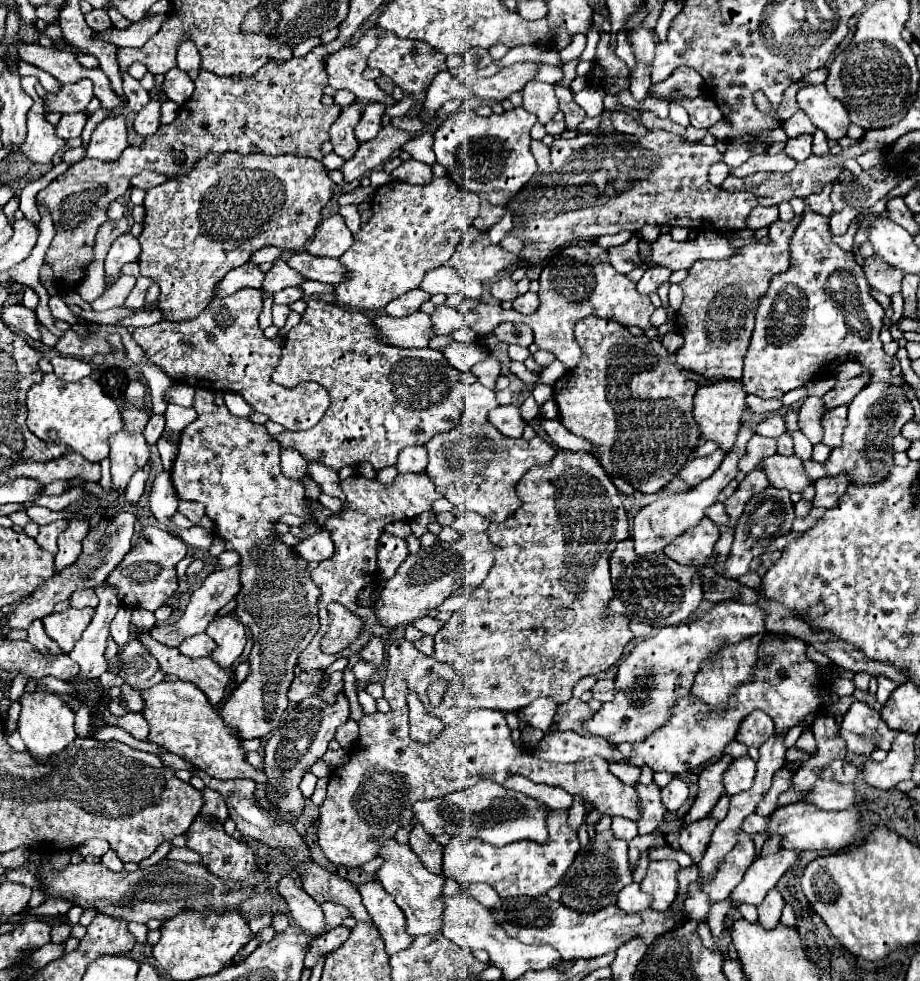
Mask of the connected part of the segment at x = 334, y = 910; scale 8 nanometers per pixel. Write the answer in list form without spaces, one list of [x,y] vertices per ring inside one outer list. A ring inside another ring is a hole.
[[[322,904],[322,910],[324,910],[324,916],[326,921],[325,932],[336,928],[342,924],[342,920],[348,916],[348,910],[344,906],[338,906],[338,904]]]

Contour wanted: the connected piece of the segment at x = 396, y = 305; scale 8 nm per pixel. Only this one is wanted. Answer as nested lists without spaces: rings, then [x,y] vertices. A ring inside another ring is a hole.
[[[420,288],[410,290],[410,292],[402,294],[400,298],[396,298],[396,302],[390,302],[386,306],[386,314],[396,316],[396,318],[408,316],[408,314],[416,312],[420,308],[420,304],[426,302],[426,300],[430,300],[430,294],[424,294],[424,290],[420,290]]]

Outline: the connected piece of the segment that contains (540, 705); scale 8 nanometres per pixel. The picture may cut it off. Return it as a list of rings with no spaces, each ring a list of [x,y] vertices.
[[[538,698],[532,704],[524,706],[520,710],[520,716],[528,726],[540,728],[542,732],[548,732],[550,724],[552,724],[552,720],[556,716],[556,704],[552,700],[548,700],[548,698]]]

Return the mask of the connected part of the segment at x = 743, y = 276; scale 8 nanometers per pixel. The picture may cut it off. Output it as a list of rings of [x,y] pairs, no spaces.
[[[796,216],[792,222],[778,220],[770,226],[770,232],[768,232],[768,238],[772,242],[768,242],[768,244],[752,242],[752,244],[738,248],[736,250],[738,253],[726,260],[699,260],[696,261],[696,266],[692,266],[688,270],[688,278],[680,282],[684,300],[682,300],[680,310],[676,312],[678,332],[684,336],[684,346],[676,354],[678,366],[692,370],[696,374],[702,374],[710,382],[718,382],[720,378],[732,378],[732,380],[742,378],[742,360],[744,360],[744,354],[750,344],[758,300],[766,294],[770,278],[774,274],[788,270],[788,244],[794,234],[794,224],[798,226],[800,222],[802,222],[802,216]]]

